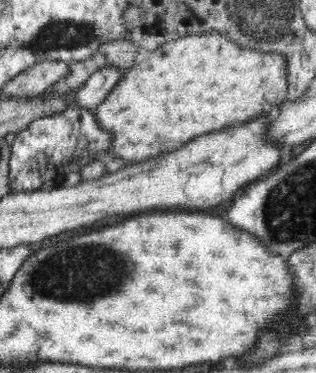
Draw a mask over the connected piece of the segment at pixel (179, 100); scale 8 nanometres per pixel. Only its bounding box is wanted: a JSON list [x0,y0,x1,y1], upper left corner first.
[94,33,289,164]

